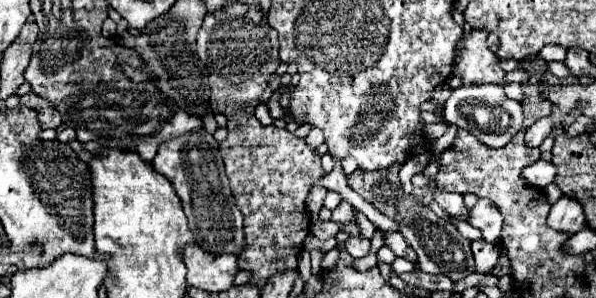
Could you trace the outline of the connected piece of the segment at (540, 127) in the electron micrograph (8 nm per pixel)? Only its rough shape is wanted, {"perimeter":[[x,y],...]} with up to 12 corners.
{"perimeter":[[550,117],[538,119],[526,131],[526,145],[540,147],[552,133]]}

